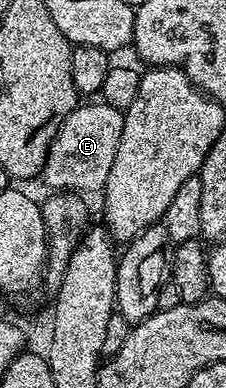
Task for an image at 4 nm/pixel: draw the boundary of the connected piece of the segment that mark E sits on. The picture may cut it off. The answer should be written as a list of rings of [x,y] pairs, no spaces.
[[[103,100],[89,102],[92,102],[89,106],[77,105],[76,110],[70,112],[70,116],[66,116],[60,131],[54,136],[52,147],[48,149],[42,181],[49,186],[49,191],[100,192],[106,184],[106,176],[110,176],[110,167],[114,165],[114,156],[122,140],[124,111],[109,106]]]

